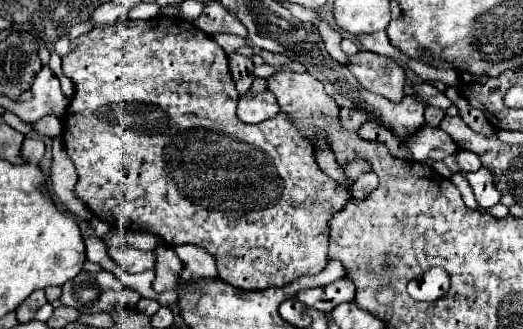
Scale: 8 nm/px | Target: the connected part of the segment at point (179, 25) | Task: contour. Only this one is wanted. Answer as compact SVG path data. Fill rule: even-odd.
M155 17L147 21L115 23L115 27L95 27L89 33L73 39L73 49L63 57L63 75L69 77L75 87L73 99L63 119L63 143L79 173L75 193L101 221L125 231L153 233L171 247L195 243L215 257L219 279L239 289L255 291L267 287L285 287L301 275L315 275L323 271L329 261L329 219L335 215L335 211L345 207L351 195L343 185L333 181L317 167L311 143L299 135L299 129L283 113L259 125L247 125L237 119L235 99L239 99L239 93L235 91L235 83L231 79L227 53L207 33L179 17Z

